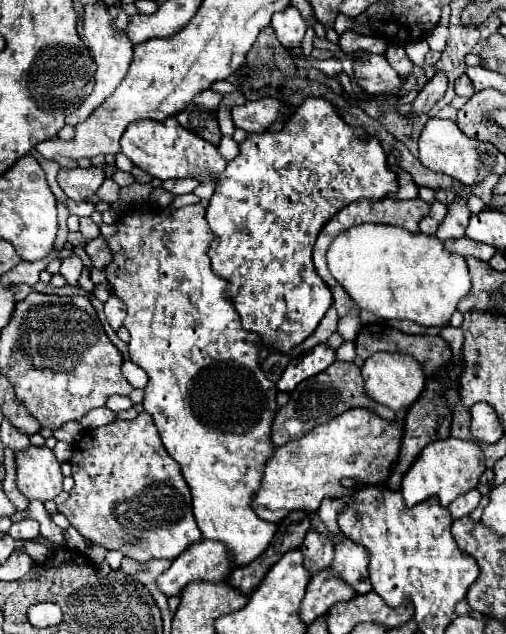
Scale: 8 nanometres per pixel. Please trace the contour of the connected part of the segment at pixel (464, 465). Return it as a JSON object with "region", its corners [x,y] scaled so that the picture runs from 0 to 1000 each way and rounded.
{"region":[[[885,689],[877,696],[854,696],[834,708],[826,718],[826,727],[802,743],[802,752],[794,756],[794,784],[802,800],[818,800],[850,784],[866,784],[874,800],[885,800],[905,781],[937,771],[945,765],[949,749],[957,746],[957,718],[937,696],[913,696]]]}

